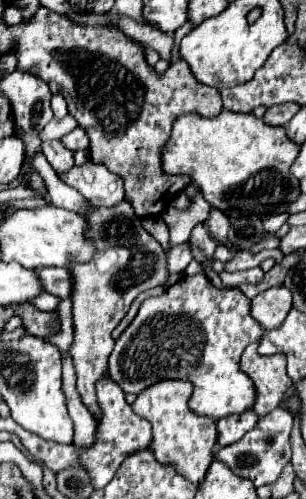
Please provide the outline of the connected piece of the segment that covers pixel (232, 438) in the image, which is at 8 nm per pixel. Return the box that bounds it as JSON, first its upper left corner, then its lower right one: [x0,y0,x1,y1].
[216,410,258,446]

